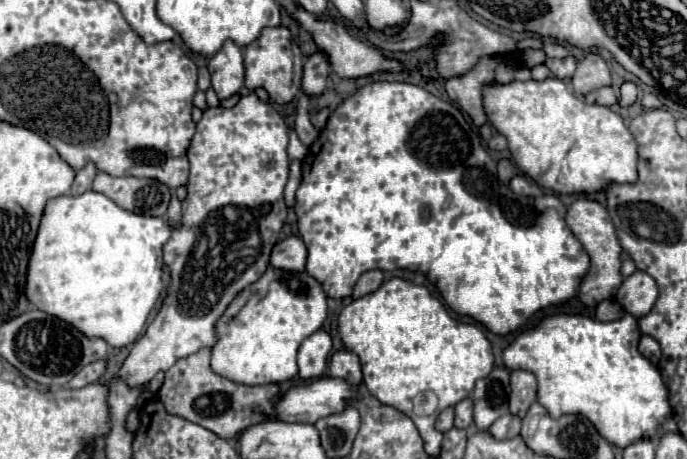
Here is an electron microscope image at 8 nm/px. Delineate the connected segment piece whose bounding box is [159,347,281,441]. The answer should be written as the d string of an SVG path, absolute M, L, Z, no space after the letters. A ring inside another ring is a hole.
M199 349L197 353L179 359L167 373L165 383L159 389L159 399L163 401L167 413L179 415L183 419L191 419L201 427L217 433L223 439L235 441L237 433L267 419L275 419L275 399L279 399L281 391L277 385L243 385L231 379L225 379L213 373L211 365L211 349Z

